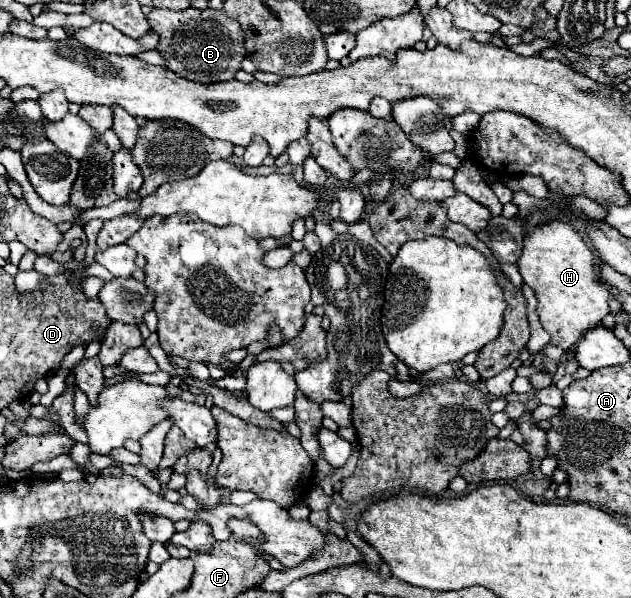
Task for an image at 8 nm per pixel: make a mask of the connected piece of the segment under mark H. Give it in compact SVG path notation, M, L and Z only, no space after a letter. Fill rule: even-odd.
M552 220L552 222L530 228L528 236L524 236L524 252L518 258L518 266L520 266L520 274L524 278L524 284L528 284L536 294L536 300L538 300L536 312L538 312L542 328L550 334L550 344L560 346L562 350L568 350L580 338L580 334L584 330L596 326L608 314L610 292L606 290L606 284L600 278L594 250L586 244L586 240L570 224Z

